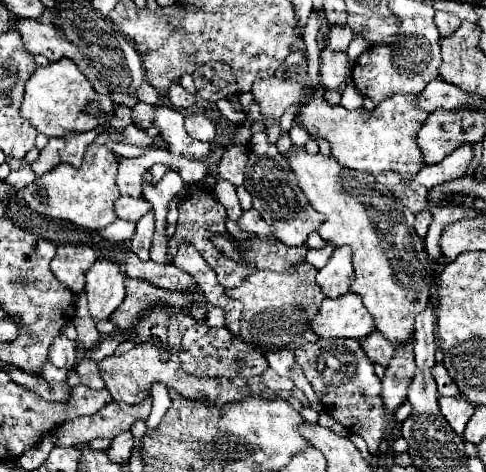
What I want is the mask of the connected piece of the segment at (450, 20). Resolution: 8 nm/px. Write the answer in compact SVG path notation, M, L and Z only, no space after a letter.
M436 11L436 17L434 17L434 23L440 31L440 37L446 37L446 35L452 35L458 27L460 27L460 19L452 13L444 13L444 11Z

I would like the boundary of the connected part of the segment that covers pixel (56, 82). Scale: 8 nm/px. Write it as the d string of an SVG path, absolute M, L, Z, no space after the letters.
M62 57L46 67L36 67L32 77L26 81L26 93L20 107L20 115L28 119L38 133L46 137L60 137L72 131L90 131L96 127L108 127L112 115L112 99L96 93L90 81L80 73L74 61Z

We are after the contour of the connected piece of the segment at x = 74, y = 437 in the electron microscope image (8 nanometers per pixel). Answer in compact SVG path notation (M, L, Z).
M150 395L138 405L112 401L110 405L102 407L98 413L90 417L78 417L78 419L62 423L54 431L54 447L76 447L80 443L86 443L98 437L114 439L122 431L128 431L134 421L148 419L150 409L152 409Z

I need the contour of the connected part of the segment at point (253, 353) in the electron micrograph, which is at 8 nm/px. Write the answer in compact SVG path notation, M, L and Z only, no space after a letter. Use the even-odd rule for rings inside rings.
M194 325L190 327L184 337L182 337L182 347L178 351L180 365L184 373L196 375L196 377L252 377L252 375L262 375L264 369L268 367L266 357L262 355L260 349L252 347L238 335L234 335L230 329L212 329L208 325Z

